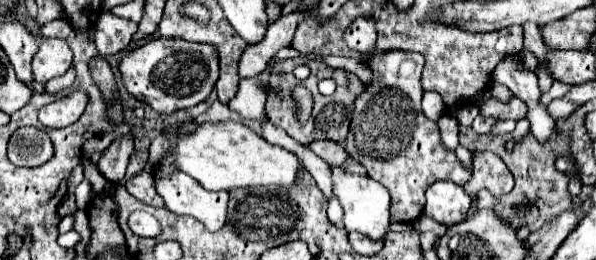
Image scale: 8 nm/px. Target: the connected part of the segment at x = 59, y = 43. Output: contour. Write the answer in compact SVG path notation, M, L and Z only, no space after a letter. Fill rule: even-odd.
M46 39L42 41L38 53L32 59L32 73L34 81L46 83L54 77L60 77L68 71L72 63L72 51L66 41L62 39Z

